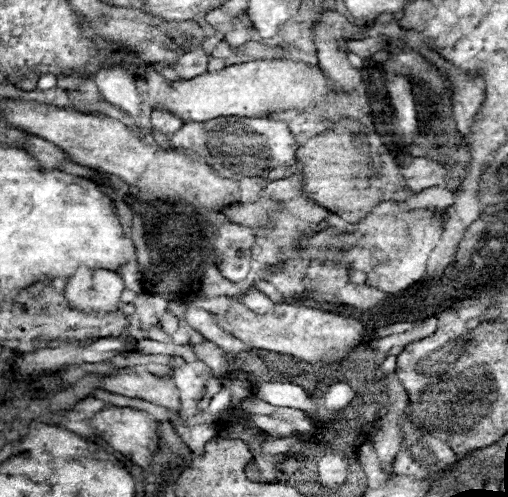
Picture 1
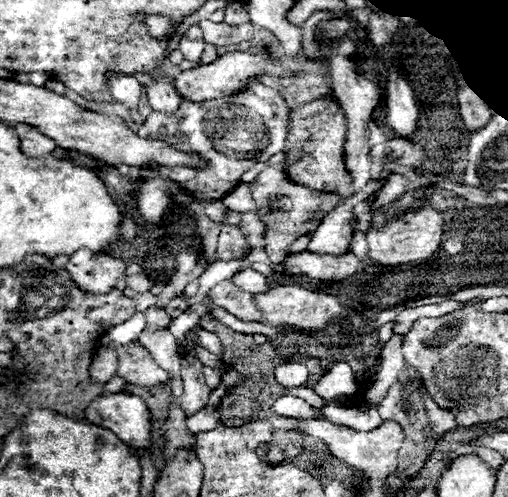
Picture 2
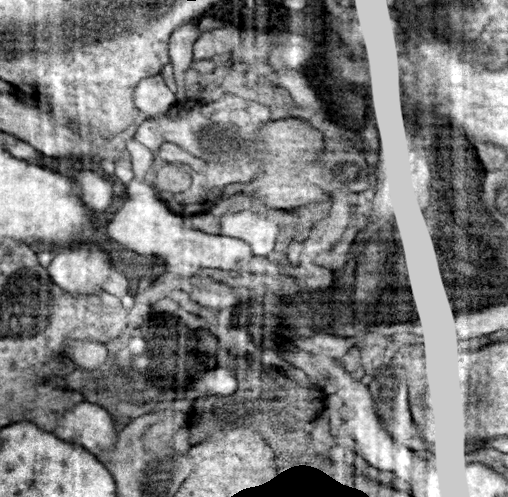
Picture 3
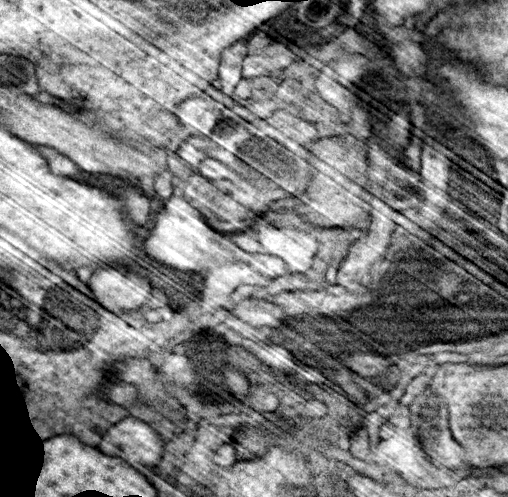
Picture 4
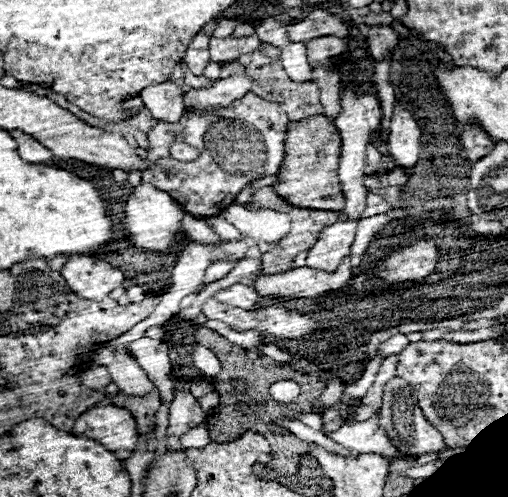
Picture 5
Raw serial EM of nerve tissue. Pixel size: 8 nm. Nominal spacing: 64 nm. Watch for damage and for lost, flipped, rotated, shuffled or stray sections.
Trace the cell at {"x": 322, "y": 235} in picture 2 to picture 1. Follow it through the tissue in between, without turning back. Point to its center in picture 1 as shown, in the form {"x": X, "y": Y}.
{"x": 325, "y": 278}

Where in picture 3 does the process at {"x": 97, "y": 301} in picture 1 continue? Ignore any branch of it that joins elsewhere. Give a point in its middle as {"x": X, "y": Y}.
{"x": 83, "y": 270}

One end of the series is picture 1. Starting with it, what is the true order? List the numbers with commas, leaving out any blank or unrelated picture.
1, 2, 5, 4, 3

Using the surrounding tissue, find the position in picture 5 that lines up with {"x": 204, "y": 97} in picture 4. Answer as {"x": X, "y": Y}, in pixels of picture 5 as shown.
{"x": 172, "y": 80}

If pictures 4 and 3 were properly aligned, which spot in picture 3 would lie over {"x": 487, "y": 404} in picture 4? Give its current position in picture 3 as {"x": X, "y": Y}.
{"x": 474, "y": 381}

